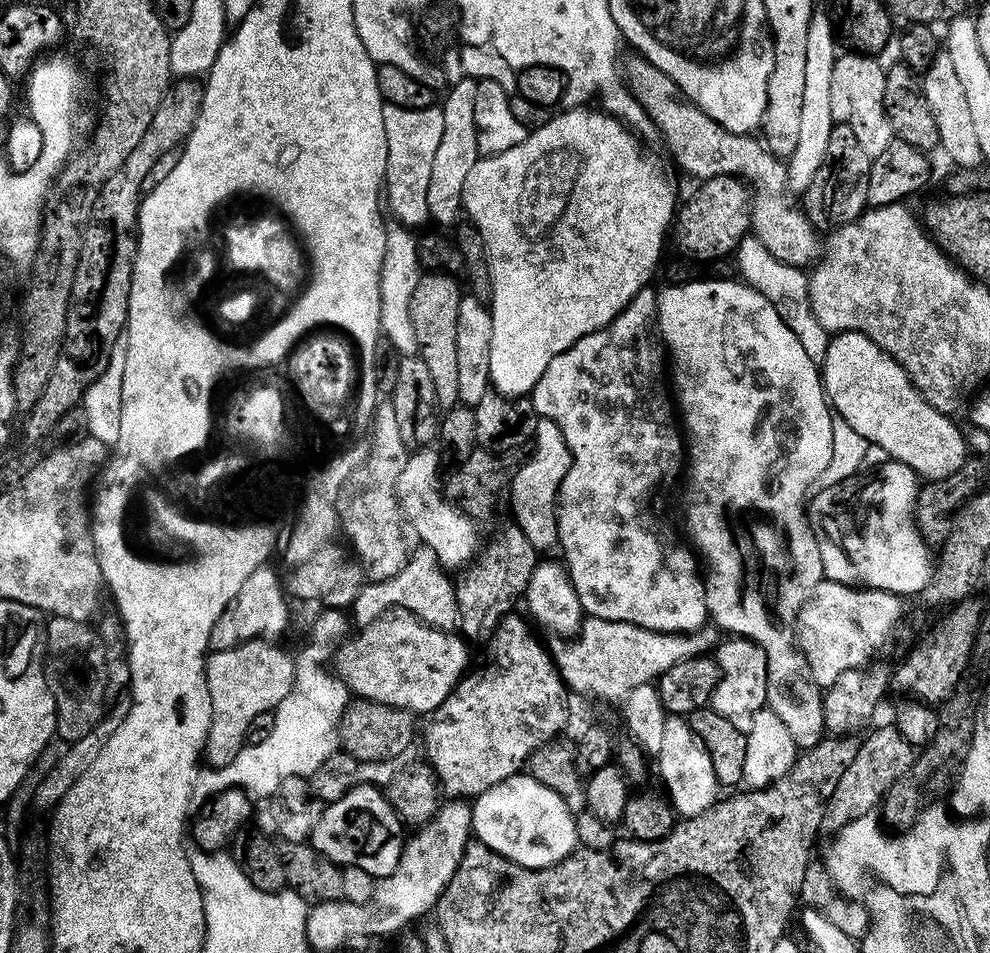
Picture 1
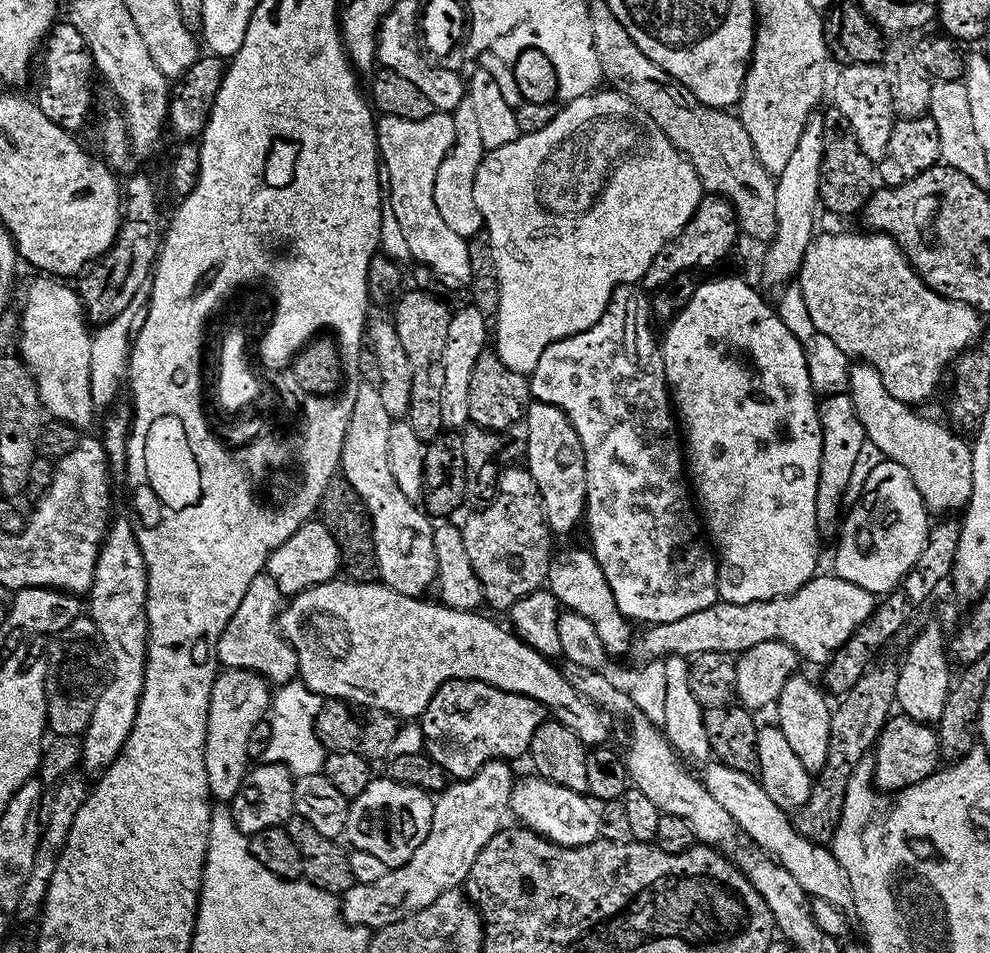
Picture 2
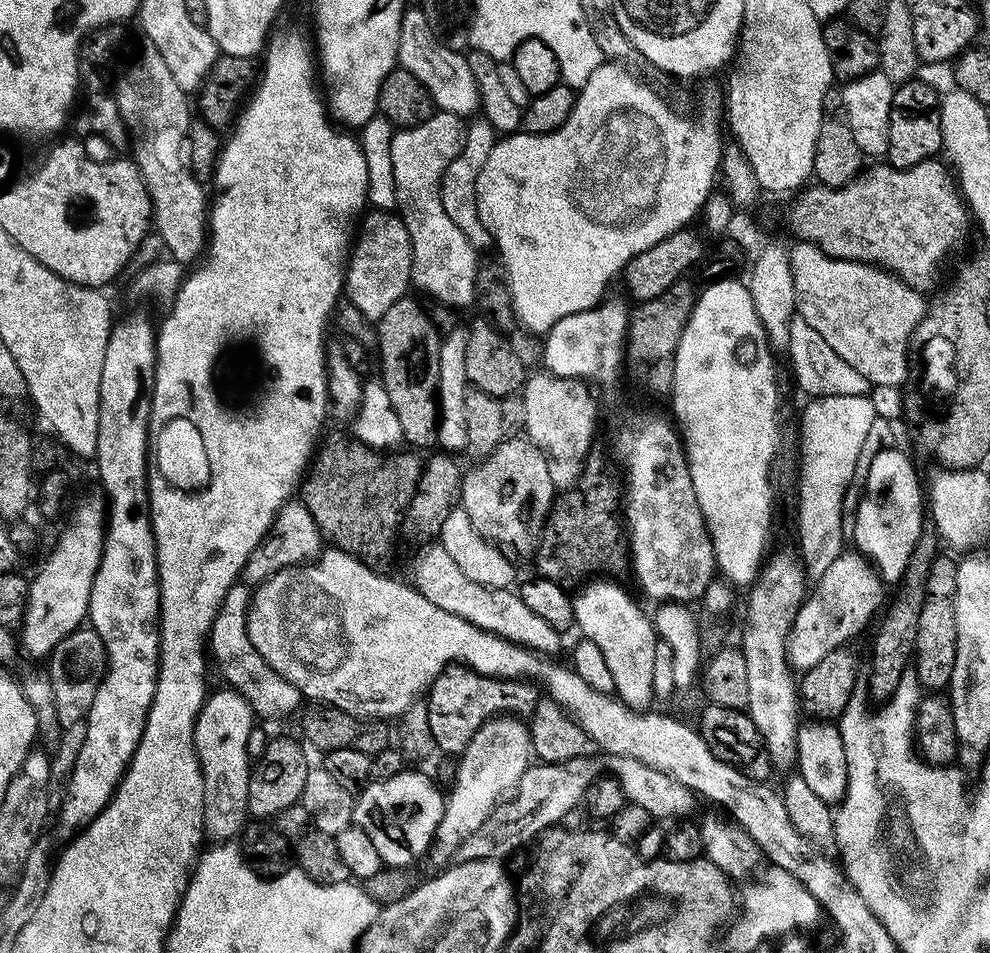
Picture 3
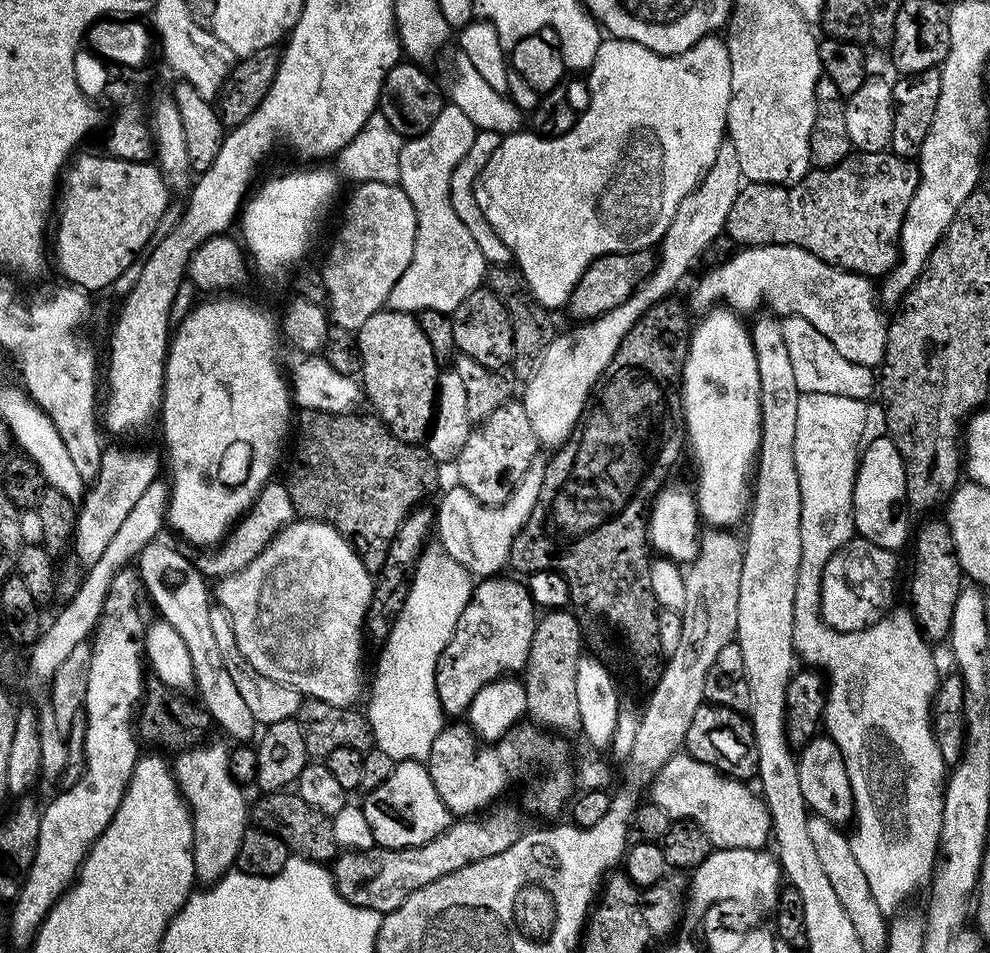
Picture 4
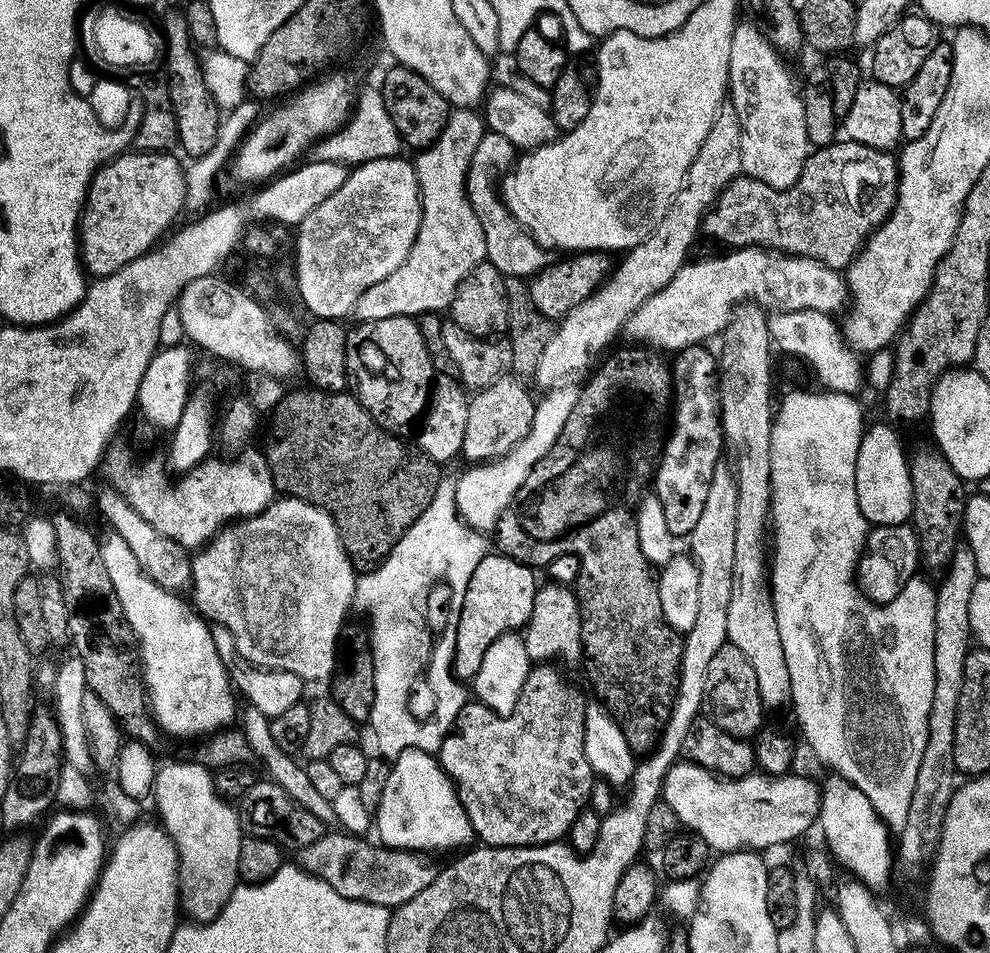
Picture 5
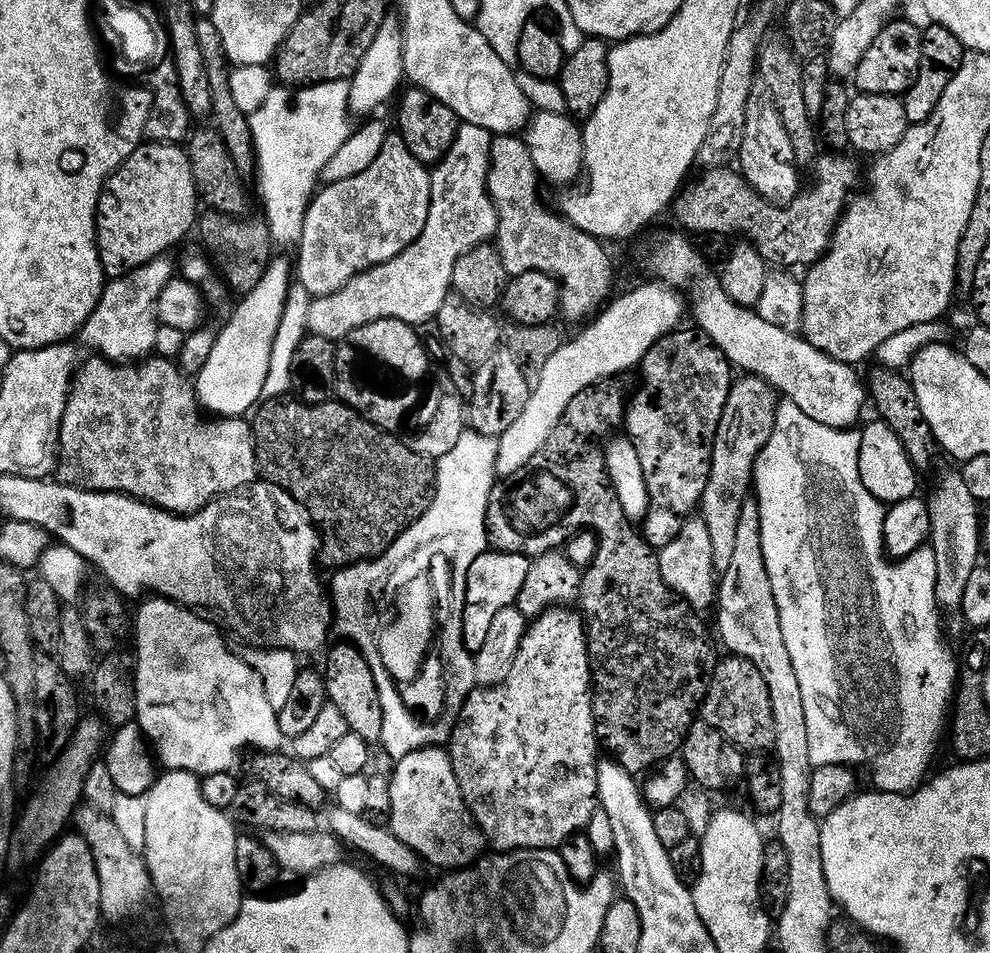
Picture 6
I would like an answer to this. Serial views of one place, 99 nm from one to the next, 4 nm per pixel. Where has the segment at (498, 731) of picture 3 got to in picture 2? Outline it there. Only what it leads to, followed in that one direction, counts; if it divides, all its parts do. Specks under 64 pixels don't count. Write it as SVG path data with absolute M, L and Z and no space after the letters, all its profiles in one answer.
M503 759L491 760L482 765L481 769L474 773L470 779L456 780L452 782L452 785L449 783L439 793L441 796L435 797L432 806L430 834L426 834L422 846L418 846L418 850L414 850L414 854L410 854L406 863L389 867L378 881L365 884L356 882L351 888L344 891L342 899L339 901L340 914L344 921L351 925L357 924L363 928L375 930L398 922L411 912L417 912L422 906L428 906L434 898L438 898L443 892L451 892L463 885L474 866L474 858L478 858L482 846L486 846L486 842L490 842L490 838L495 832L500 831L505 823L504 812L506 816L514 787L512 772L507 766L509 765Z

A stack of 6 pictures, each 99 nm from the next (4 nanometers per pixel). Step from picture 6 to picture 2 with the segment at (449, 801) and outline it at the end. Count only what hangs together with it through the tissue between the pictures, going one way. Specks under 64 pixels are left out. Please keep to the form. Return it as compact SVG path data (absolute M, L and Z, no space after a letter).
M374 778L350 804L346 839L353 849L380 858L387 866L404 864L430 834L433 797L423 788L391 778Z

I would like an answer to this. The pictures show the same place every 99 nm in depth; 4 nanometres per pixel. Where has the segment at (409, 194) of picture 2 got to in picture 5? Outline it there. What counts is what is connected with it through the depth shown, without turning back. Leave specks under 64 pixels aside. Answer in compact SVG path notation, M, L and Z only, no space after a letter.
M453 107L448 114L448 121L442 130L442 134L438 134L438 138L429 148L419 149L415 153L414 163L416 165L416 177L420 183L420 229L416 235L414 246L410 250L410 254L406 258L406 262L402 262L402 266L398 266L398 270L394 270L394 274L390 274L390 278L382 278L382 282L376 282L374 286L370 286L370 290L366 290L366 294L362 294L362 298L358 298L354 309L354 316L357 321L377 320L378 318L394 318L395 316L411 316L416 318L423 312L437 312L447 309L452 303L454 294L458 290L458 286L466 278L466 274L470 274L470 270L474 270L474 266L485 263L486 260L486 234L482 234L482 222L478 222L478 214L474 214L472 203L468 200L468 171L470 170L470 158L474 158L474 149L477 148L478 142L482 142L486 125L484 117L476 108L457 108Z

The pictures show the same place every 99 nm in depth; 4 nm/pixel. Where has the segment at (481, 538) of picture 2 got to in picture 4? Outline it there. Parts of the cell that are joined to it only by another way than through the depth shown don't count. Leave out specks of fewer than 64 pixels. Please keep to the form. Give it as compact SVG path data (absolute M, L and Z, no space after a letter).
M508 401L481 421L477 432L467 436L466 444L454 461L457 481L483 504L496 507L507 500L526 470L533 467L537 450L540 450L540 443L523 401Z

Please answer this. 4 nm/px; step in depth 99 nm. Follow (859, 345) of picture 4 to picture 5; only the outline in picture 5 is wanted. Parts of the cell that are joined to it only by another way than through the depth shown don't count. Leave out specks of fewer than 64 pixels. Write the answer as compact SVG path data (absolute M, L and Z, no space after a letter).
M738 248L735 250L725 251L725 256L716 256L713 260L696 260L684 263L678 270L678 274L674 274L674 278L670 278L670 282L666 286L662 286L662 290L658 294L654 294L650 298L646 298L646 302L642 302L642 306L635 314L630 317L626 325L626 332L633 336L633 341L639 342L641 345L647 346L653 350L663 350L668 354L675 354L681 348L689 348L691 344L704 344L708 342L711 336L719 337L724 329L728 327L729 320L732 319L738 306L745 302L755 302L759 307L765 310L771 310L773 313L781 312L826 312L836 314L840 307L849 303L848 286L845 277L841 275L837 269L826 266L817 260L811 260L805 256L786 256L782 252L770 252L767 248Z

